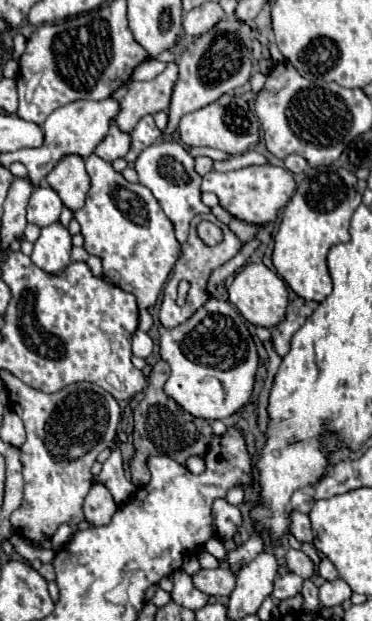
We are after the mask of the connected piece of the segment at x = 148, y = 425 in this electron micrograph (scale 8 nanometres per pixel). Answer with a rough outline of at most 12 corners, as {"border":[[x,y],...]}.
{"border":[[159,360],[133,410],[133,484],[149,482],[147,458],[183,464],[205,456],[213,430],[163,392]]}

